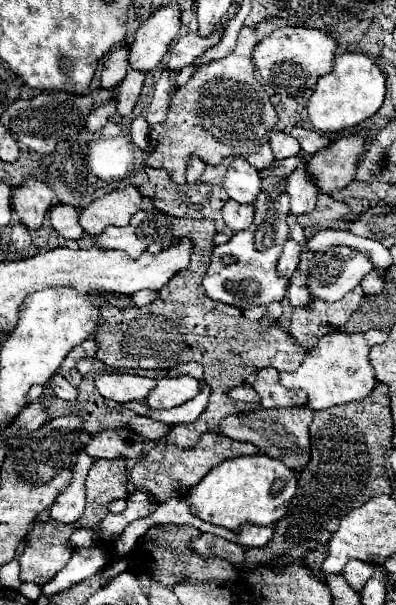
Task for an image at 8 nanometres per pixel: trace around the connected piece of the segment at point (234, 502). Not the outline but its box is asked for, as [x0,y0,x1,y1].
[186,455,296,531]

